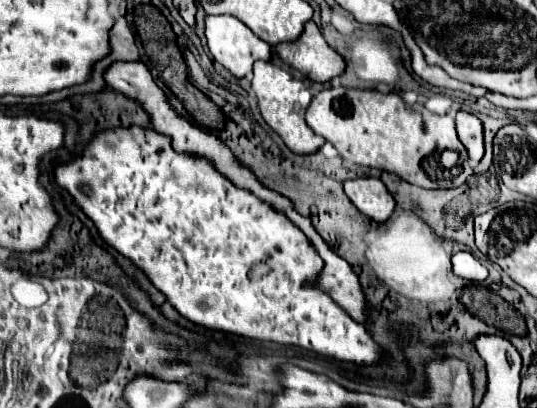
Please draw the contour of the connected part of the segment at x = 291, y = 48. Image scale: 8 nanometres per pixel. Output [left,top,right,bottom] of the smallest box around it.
[275,21,345,83]

